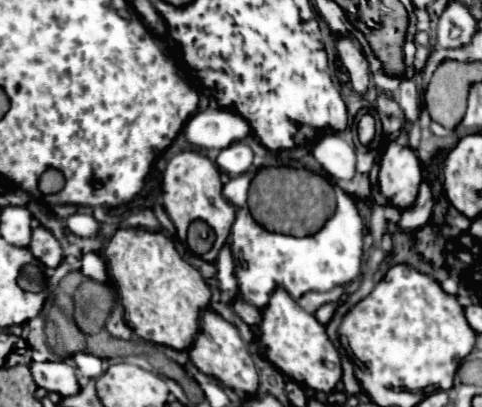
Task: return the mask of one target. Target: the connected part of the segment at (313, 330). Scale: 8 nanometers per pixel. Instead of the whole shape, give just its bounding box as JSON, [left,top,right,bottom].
[256,287,342,391]

